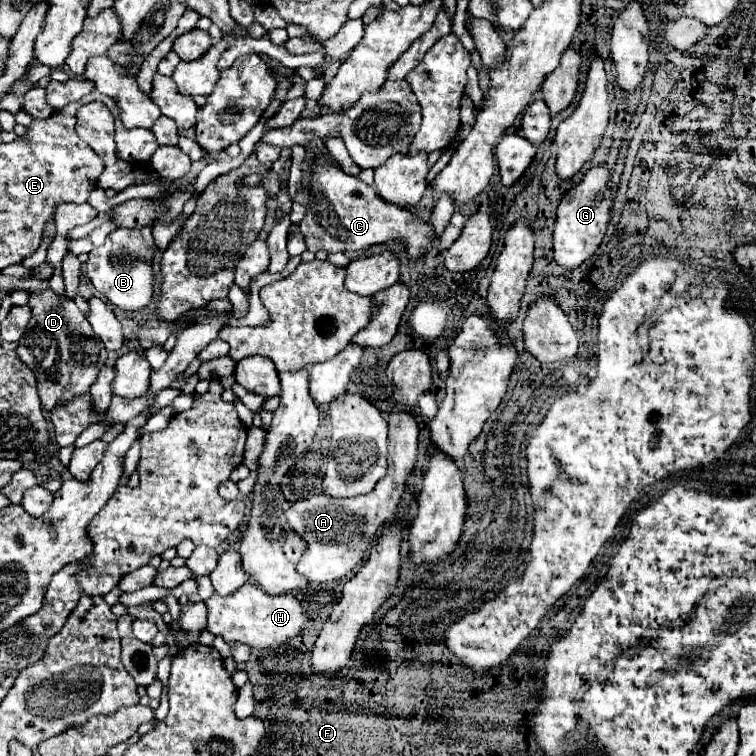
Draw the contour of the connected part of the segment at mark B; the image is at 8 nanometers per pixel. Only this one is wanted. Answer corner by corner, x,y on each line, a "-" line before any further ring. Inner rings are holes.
119,227
113,231
101,247
95,247
89,253
87,261
87,277
93,287
117,305
123,311
141,311
149,305
153,297
153,257
155,257
155,239
151,235
151,227
143,229
125,229

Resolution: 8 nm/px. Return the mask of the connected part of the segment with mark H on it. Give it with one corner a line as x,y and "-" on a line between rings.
245,583
241,589
237,589
233,595
227,595
227,597
221,597
215,593
205,603
207,603
207,615
209,615
207,631
211,631
213,635
221,635
229,645
243,643
259,651
275,649
291,643
303,631
303,625
309,619
307,609
301,605
301,601
295,595
291,593
269,595
253,583

